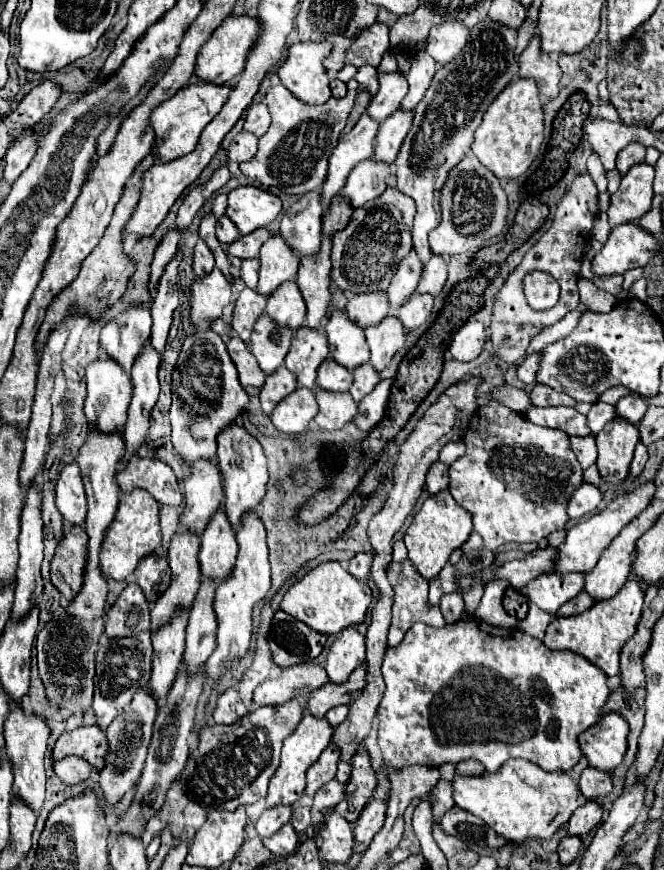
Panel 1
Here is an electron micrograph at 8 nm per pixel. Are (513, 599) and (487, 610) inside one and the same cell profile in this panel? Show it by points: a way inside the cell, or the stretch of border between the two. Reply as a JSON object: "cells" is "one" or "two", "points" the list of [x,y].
{"cells":"two","points":[[510,587],[505,589],[503,607],[508,614],[516,617],[519,621]]}

